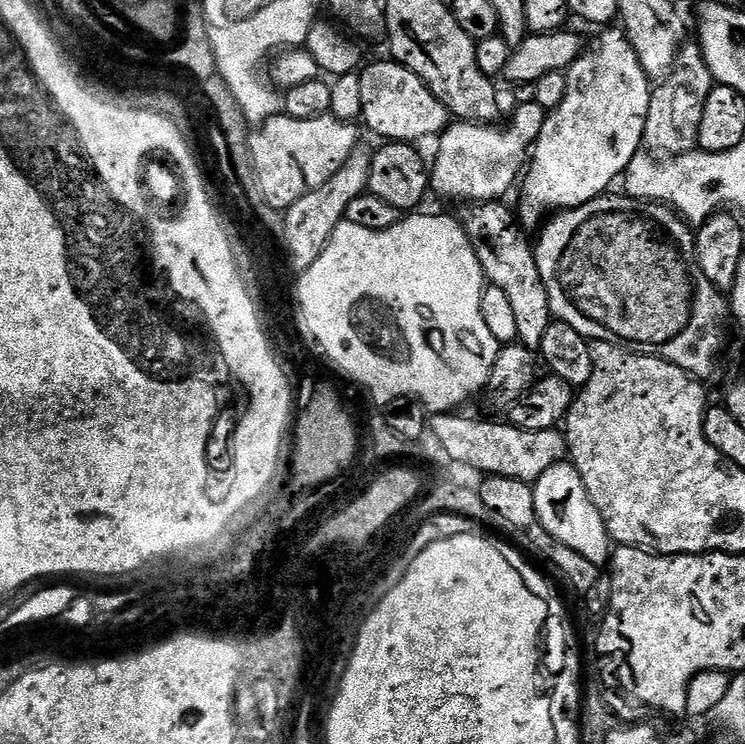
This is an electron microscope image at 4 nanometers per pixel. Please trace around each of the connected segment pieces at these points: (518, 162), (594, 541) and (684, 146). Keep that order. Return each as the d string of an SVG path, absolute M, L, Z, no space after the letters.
M528 100L515 112L507 130L468 121L451 123L436 142L438 150L429 175L431 191L442 198L464 200L468 204L497 201L511 188L522 164L527 163L546 116L544 108Z
M565 462L550 466L546 474L542 474L534 482L534 510L538 514L541 526L558 541L570 546L578 554L582 554L597 566L604 566L610 560L610 537L604 525L602 514L590 502L590 494L586 494L586 486L578 474L575 464Z
M685 43L676 56L672 73L653 87L650 110L646 114L644 144L653 153L665 157L681 156L684 152L693 151L700 142L702 114L713 86L714 81L699 43Z

